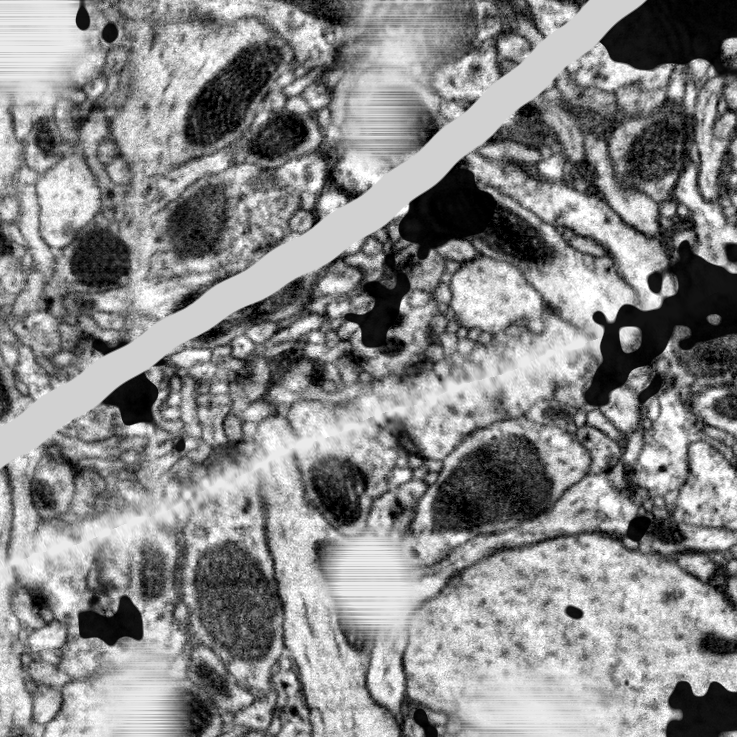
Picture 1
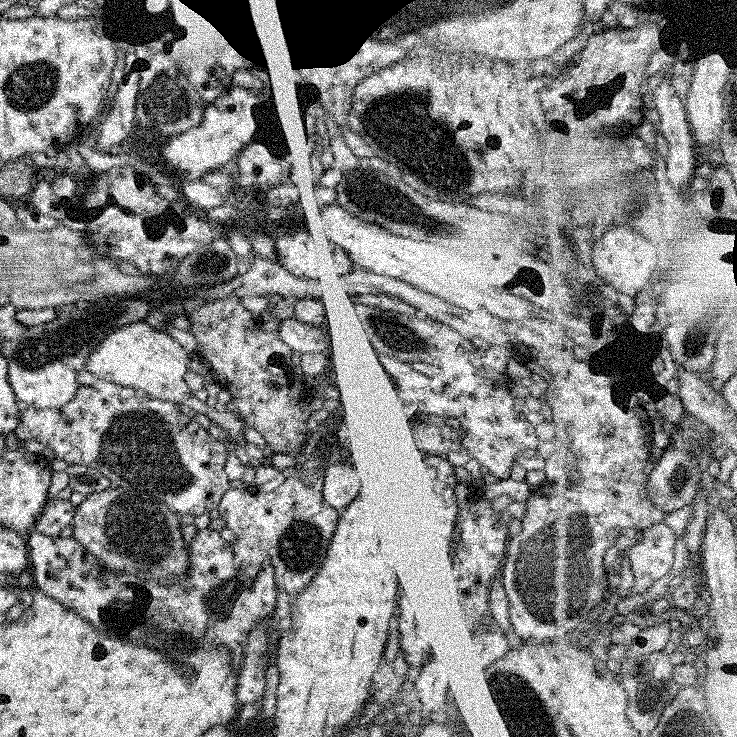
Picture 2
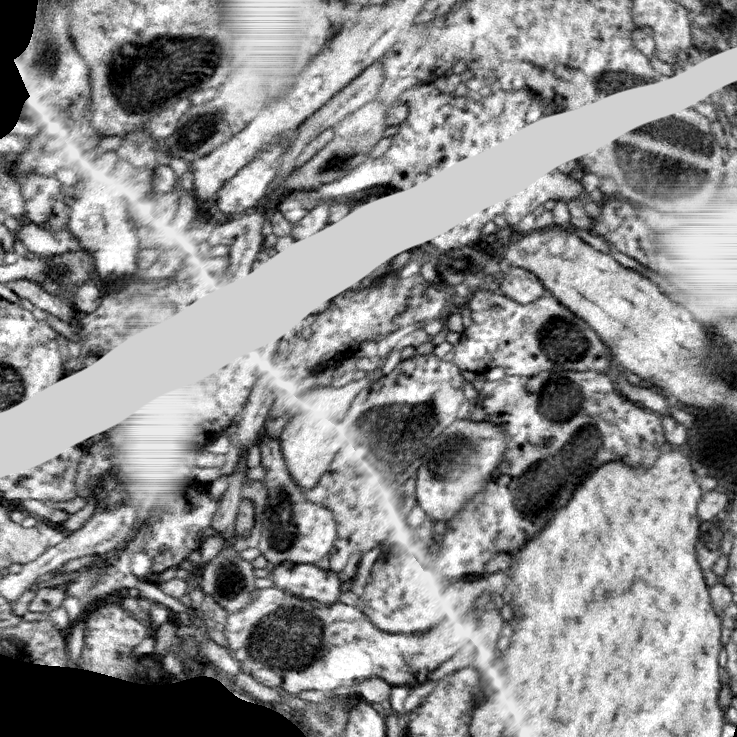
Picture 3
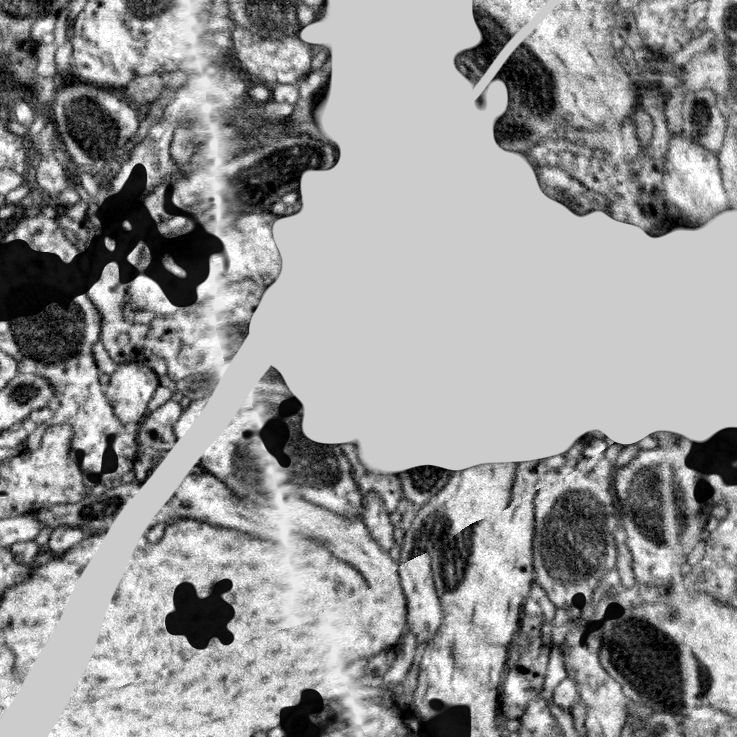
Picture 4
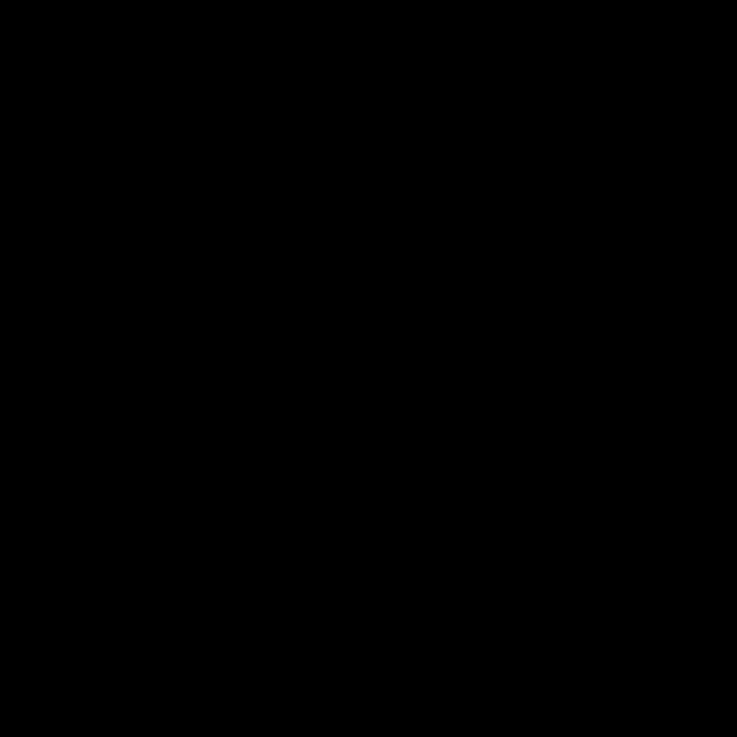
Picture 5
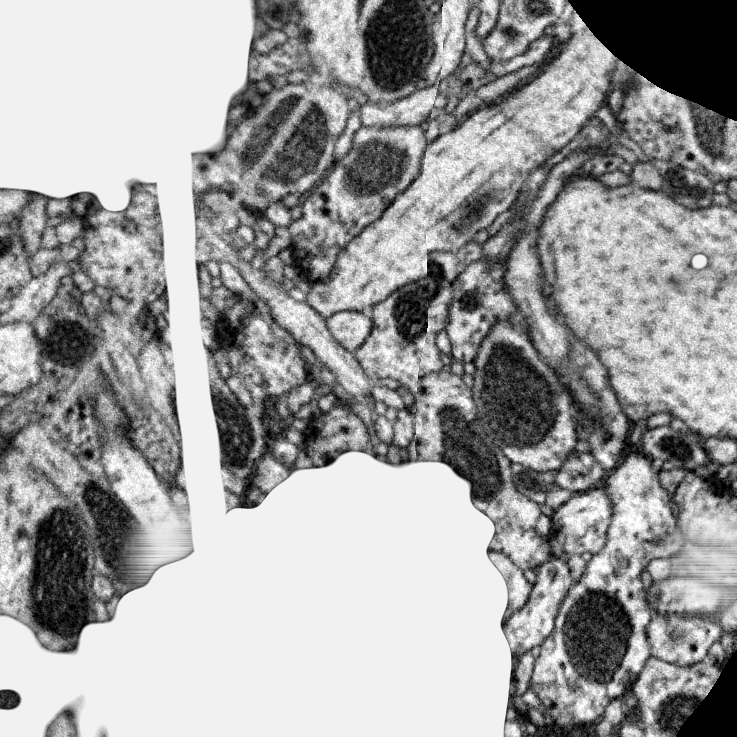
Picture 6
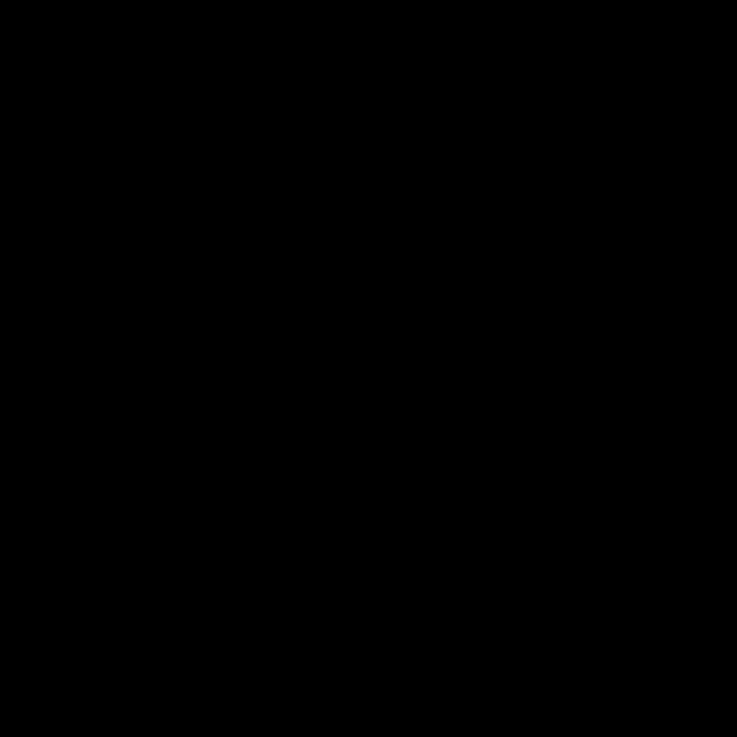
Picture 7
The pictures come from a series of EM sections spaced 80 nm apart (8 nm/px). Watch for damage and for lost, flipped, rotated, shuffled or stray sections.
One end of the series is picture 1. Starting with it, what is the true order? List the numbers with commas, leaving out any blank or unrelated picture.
1, 4, 6, 2, 3

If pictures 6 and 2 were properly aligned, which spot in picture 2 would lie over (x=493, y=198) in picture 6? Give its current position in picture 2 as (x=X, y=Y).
(x=294, y=652)

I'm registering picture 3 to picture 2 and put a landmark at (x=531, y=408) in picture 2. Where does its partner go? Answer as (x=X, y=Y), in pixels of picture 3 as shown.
(x=480, y=88)

